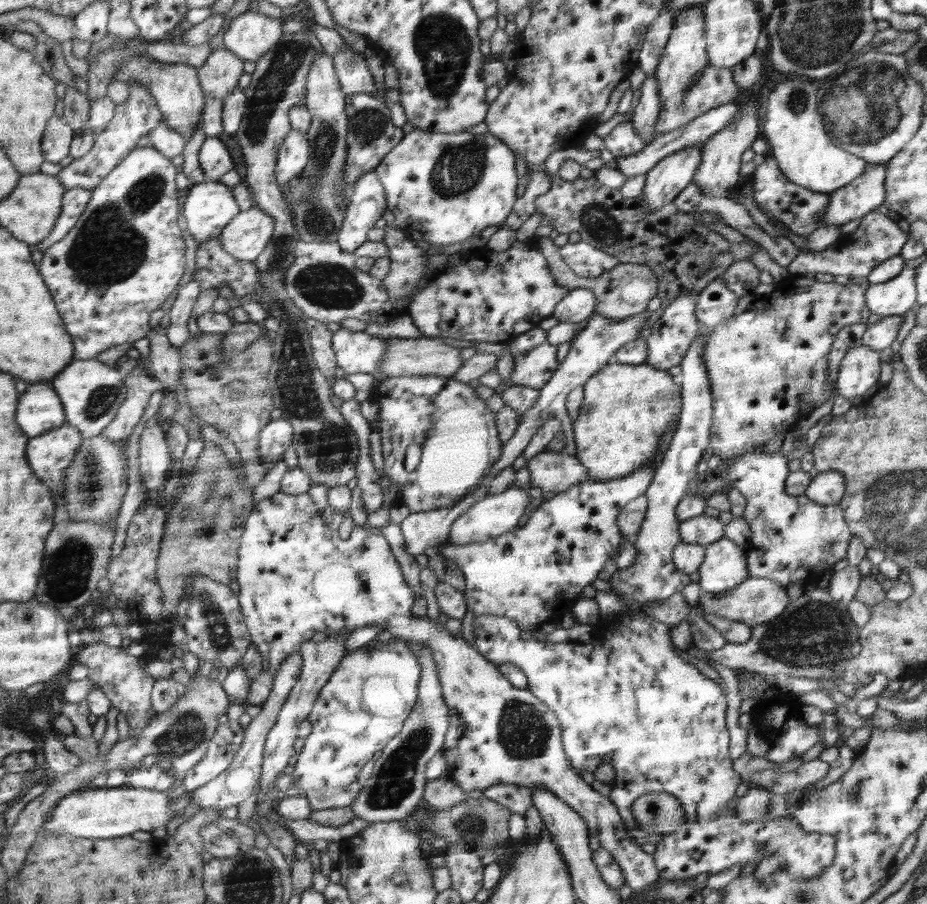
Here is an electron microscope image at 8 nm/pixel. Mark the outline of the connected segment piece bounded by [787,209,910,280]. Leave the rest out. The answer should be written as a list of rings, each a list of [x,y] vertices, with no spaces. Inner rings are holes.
[[[876,209],[861,218],[860,225],[854,233],[841,235],[836,242],[820,252],[800,252],[787,266],[794,275],[805,276],[808,272],[823,272],[834,275],[838,280],[853,277],[867,277],[882,262],[898,256],[909,241],[909,233],[898,227],[898,222],[888,215],[876,212]]]

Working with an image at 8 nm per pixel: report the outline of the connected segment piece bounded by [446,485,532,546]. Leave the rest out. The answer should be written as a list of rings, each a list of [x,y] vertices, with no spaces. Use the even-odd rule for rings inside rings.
[[[511,485],[502,492],[487,494],[482,497],[478,502],[472,504],[469,509],[466,509],[462,516],[454,520],[453,525],[450,526],[446,544],[463,546],[482,543],[486,540],[497,538],[502,534],[509,533],[520,522],[520,514],[524,514],[526,504],[528,502],[532,504],[532,497],[528,500],[528,496],[526,496],[528,490],[529,488]]]

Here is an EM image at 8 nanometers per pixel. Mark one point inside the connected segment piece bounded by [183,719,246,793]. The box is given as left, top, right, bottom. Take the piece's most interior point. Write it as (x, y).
(227, 742)

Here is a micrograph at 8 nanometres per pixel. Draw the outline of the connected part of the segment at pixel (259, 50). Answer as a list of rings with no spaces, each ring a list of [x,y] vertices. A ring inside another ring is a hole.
[[[248,10],[238,15],[225,32],[225,48],[240,58],[256,62],[284,36],[281,18]]]

